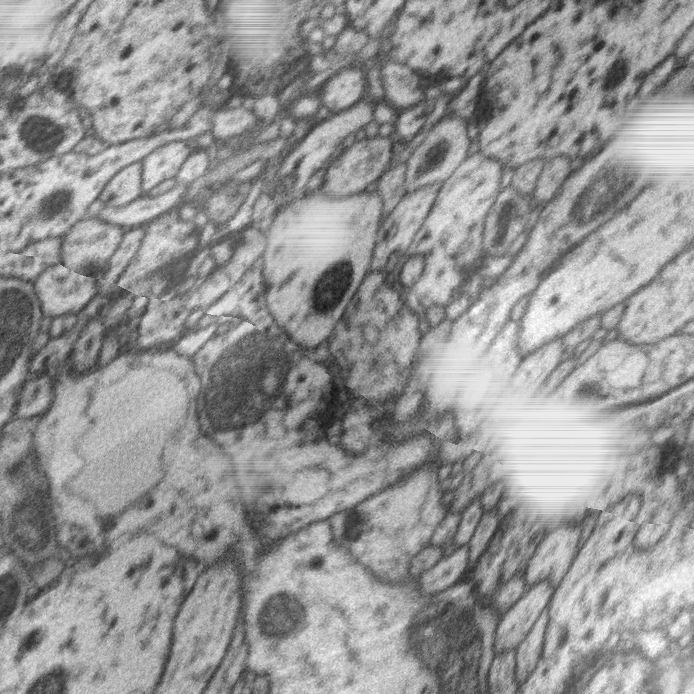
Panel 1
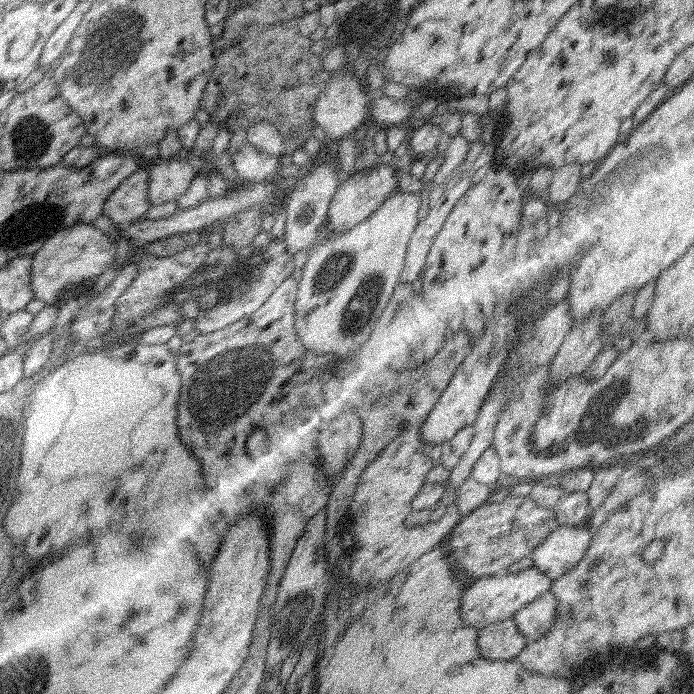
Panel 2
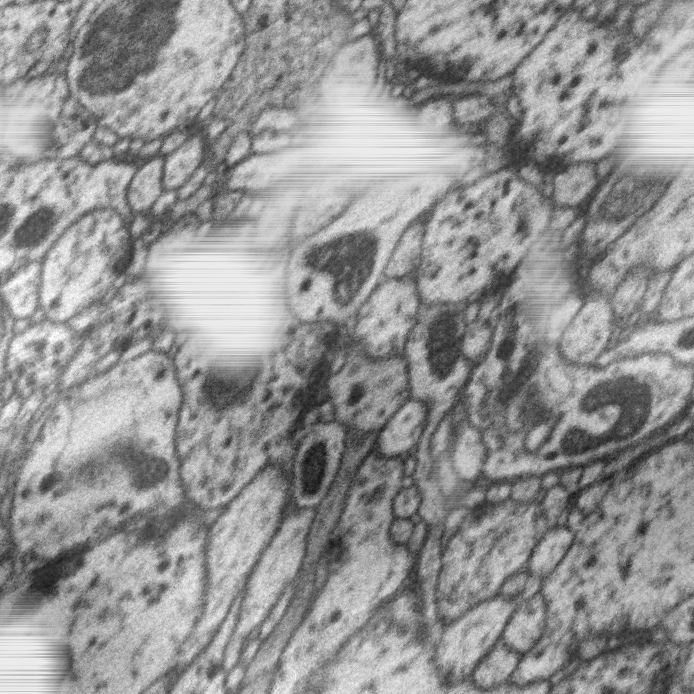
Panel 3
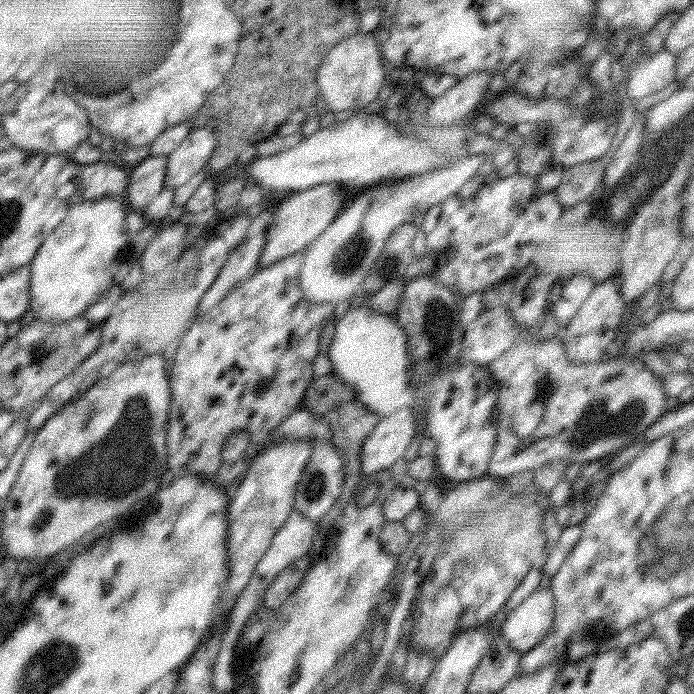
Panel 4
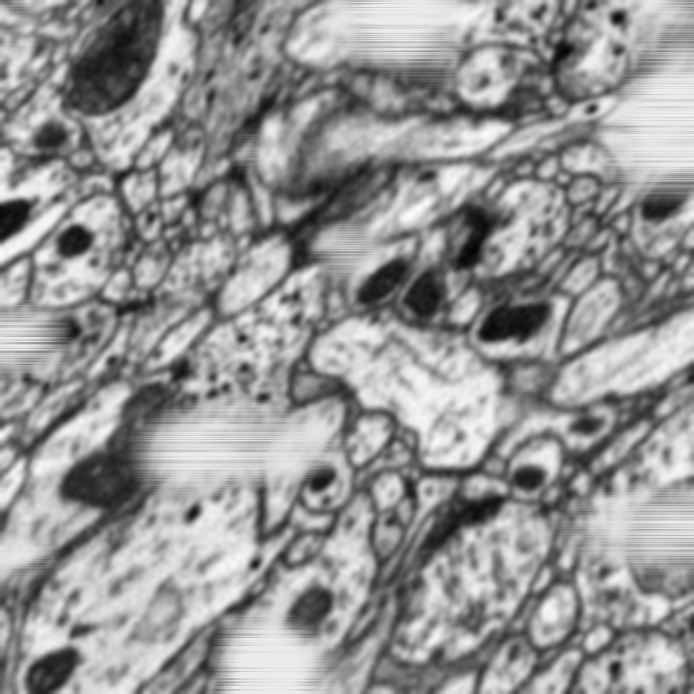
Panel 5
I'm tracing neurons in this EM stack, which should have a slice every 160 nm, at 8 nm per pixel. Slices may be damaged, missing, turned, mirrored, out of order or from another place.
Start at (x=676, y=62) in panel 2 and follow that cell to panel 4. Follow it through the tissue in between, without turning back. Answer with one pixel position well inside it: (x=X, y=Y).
(x=650, y=73)

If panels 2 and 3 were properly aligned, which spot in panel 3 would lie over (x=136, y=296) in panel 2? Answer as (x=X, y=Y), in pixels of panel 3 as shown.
(x=144, y=293)

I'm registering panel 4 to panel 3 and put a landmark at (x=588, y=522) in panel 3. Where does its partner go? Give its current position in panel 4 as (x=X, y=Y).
(x=588, y=522)

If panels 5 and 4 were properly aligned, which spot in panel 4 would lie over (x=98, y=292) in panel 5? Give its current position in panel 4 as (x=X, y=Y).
(x=92, y=299)

